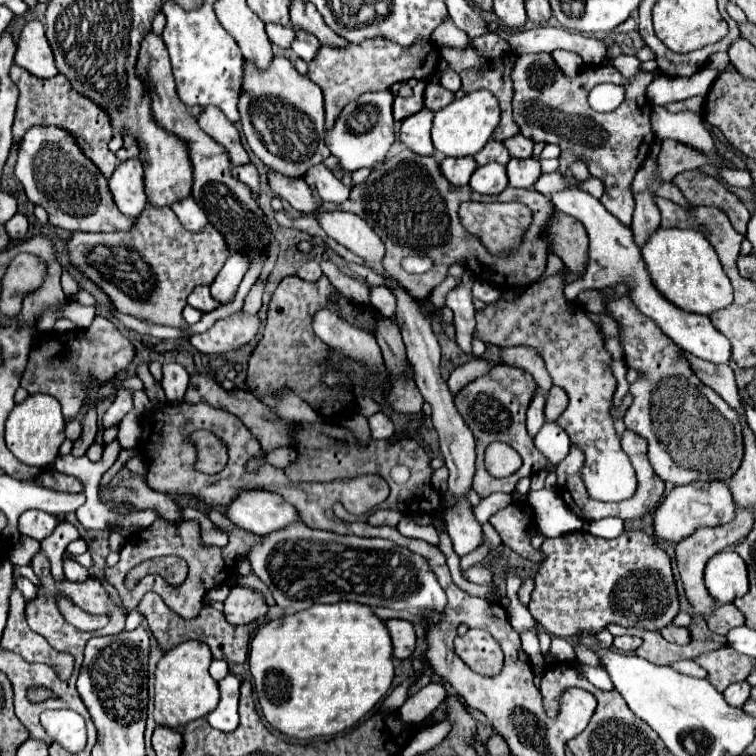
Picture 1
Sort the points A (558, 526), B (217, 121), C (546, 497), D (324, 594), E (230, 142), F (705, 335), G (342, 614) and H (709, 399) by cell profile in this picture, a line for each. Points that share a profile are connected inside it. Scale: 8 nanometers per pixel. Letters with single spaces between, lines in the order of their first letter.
A C
B E
D
F
G
H

